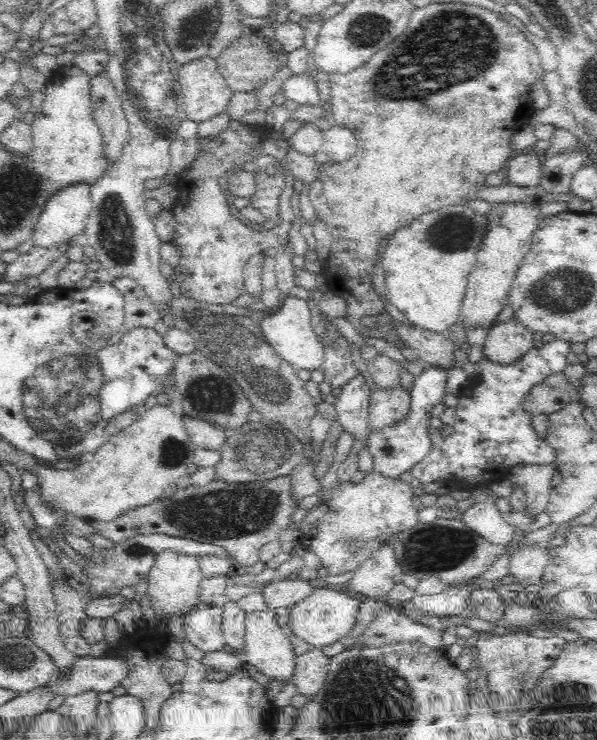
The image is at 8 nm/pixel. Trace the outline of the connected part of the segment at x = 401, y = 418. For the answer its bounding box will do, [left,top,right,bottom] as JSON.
[367,385,410,433]

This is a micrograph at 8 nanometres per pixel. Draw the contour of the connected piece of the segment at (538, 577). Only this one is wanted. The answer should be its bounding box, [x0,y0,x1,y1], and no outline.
[508,545,547,590]

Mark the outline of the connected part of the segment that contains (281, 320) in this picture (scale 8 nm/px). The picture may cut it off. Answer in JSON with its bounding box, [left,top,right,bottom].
[257,297,326,370]

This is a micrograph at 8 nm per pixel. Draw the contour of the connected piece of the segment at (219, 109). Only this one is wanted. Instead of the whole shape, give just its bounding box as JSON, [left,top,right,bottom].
[179,54,234,123]

